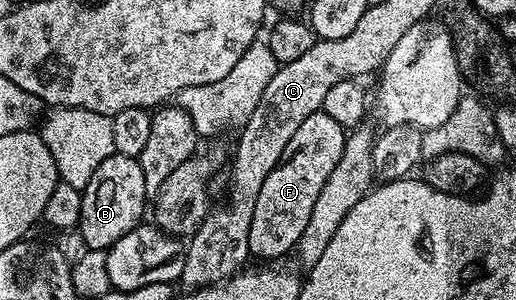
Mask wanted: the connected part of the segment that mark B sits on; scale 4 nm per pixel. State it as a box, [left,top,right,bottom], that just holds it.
[78,153,150,251]

